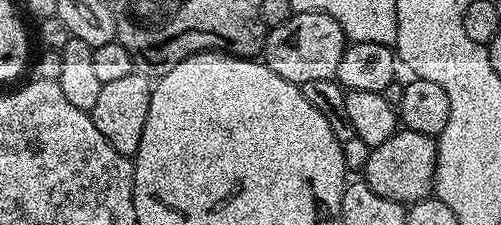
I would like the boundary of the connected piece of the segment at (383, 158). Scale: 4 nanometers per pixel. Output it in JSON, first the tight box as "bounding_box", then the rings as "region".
{"bounding_box":[361,128,436,207],"region":[[[400,128],[392,137],[385,139],[385,143],[372,148],[369,159],[361,170],[361,177],[369,187],[373,187],[373,191],[377,191],[377,195],[399,201],[406,207],[413,201],[432,196],[436,159],[436,138],[421,135],[421,131]]]}

